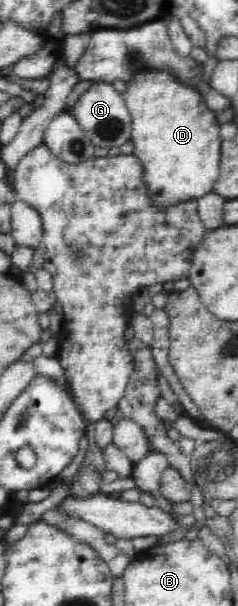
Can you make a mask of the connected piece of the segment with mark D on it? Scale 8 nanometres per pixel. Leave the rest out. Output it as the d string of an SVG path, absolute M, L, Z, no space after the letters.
M145 69L131 76L122 96L132 117L131 141L135 145L134 154L141 160L144 169L149 197L157 205L175 205L185 199L197 199L213 192L220 174L222 139L216 112L207 108L204 91L193 88L191 84L181 83L181 80L166 69Z

